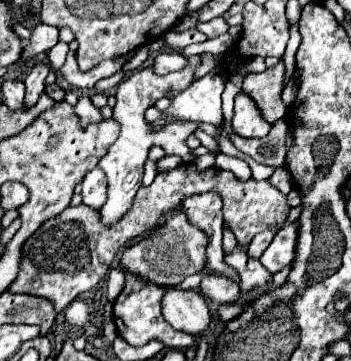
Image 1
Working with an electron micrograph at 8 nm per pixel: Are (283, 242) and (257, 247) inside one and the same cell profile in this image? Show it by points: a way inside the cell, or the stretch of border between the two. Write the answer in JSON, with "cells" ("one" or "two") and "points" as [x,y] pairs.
{"cells":"two","points":[[259,259],[268,248],[268,245],[274,240],[276,233],[283,229],[283,226]]}

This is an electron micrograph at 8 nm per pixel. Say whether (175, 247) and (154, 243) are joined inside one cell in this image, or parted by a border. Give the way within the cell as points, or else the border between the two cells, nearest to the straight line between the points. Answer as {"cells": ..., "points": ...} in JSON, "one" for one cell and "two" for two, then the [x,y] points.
{"cells":"one","points":[[164,247]]}

